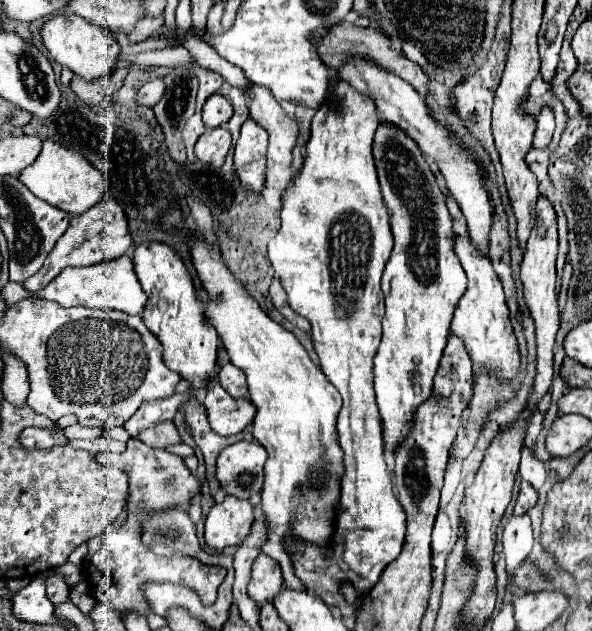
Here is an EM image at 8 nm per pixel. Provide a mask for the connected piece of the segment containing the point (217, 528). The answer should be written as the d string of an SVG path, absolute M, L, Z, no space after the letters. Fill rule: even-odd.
M225 496L223 502L215 504L205 520L205 542L213 550L223 550L227 546L241 544L253 526L253 504L249 500L237 500L235 496Z

